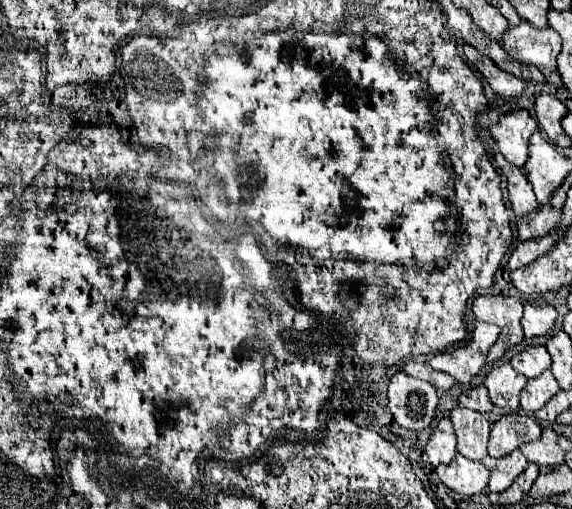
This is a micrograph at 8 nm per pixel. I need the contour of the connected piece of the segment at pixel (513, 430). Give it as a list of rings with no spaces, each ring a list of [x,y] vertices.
[[[511,414],[503,416],[499,422],[491,428],[489,438],[489,456],[501,458],[509,452],[521,448],[521,444],[533,442],[541,438],[541,424],[531,416]]]

